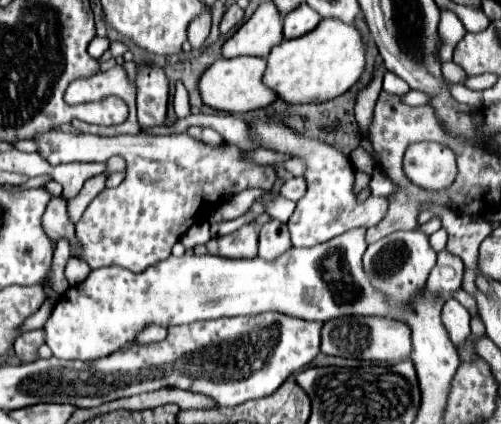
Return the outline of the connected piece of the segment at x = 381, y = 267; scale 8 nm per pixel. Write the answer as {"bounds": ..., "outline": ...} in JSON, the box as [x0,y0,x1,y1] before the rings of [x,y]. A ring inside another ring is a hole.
{"bounds":[363,228,437,306],"outline":[[[415,228],[415,230],[399,230],[393,232],[391,236],[385,236],[379,242],[373,242],[363,256],[363,266],[371,284],[377,290],[385,292],[391,304],[399,306],[399,304],[409,304],[415,290],[423,288],[431,268],[435,266],[435,260],[437,252],[431,248],[429,236],[419,232],[419,228]]]}

